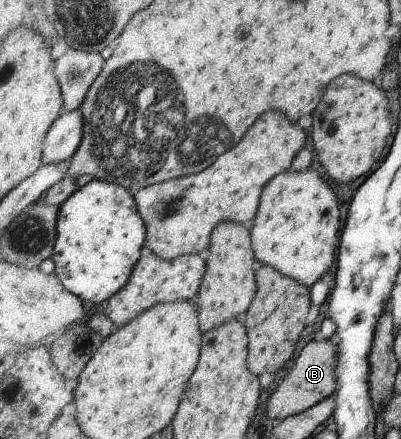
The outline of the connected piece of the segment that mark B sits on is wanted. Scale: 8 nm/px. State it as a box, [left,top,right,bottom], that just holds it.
[266,338,338,420]

